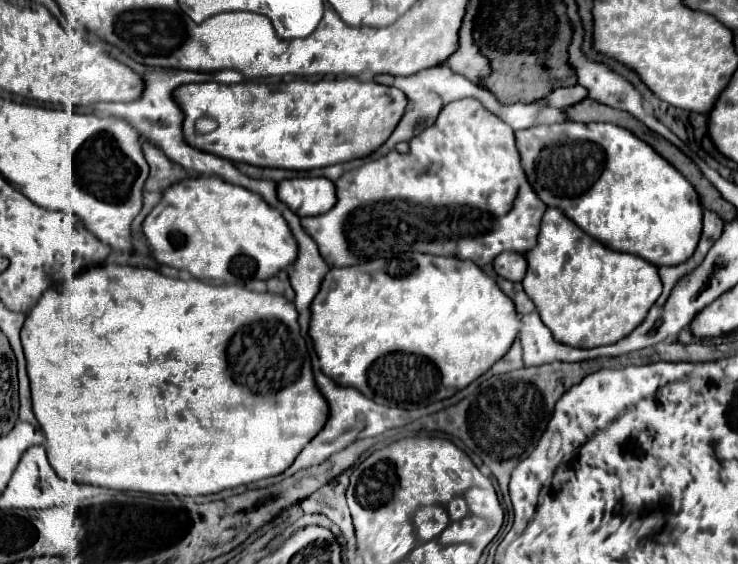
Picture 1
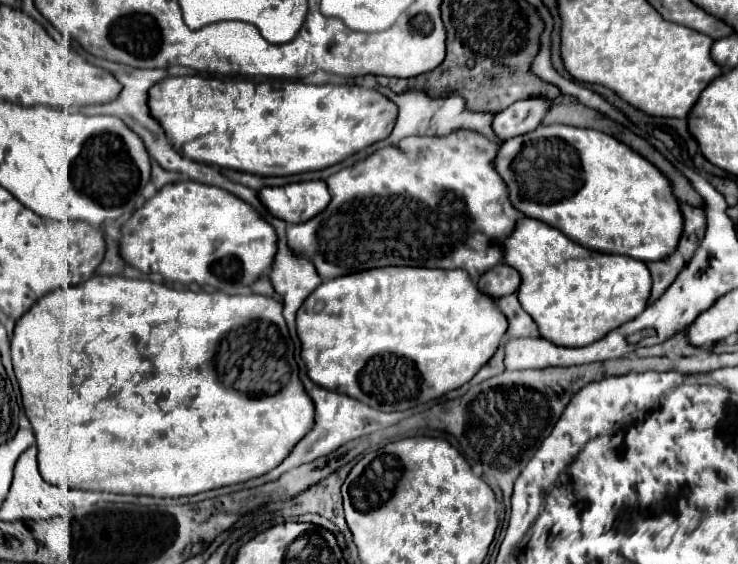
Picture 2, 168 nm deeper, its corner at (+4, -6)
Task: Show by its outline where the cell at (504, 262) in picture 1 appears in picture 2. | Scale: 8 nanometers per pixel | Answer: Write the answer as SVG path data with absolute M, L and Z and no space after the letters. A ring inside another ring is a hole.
M499 263L497 267L493 267L491 271L487 271L477 287L481 293L493 297L493 299L499 299L499 297L505 297L505 295L511 295L519 289L519 283L521 283L521 277L515 269L511 269L509 265L505 263Z

